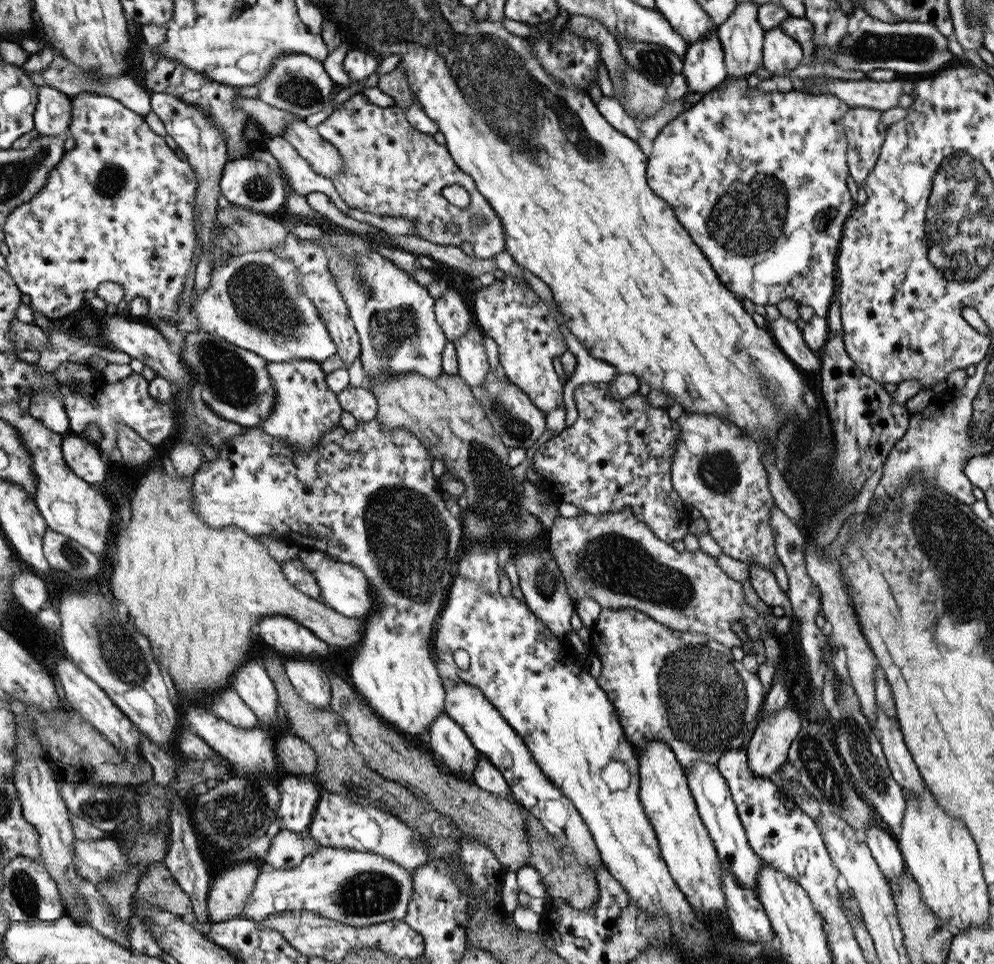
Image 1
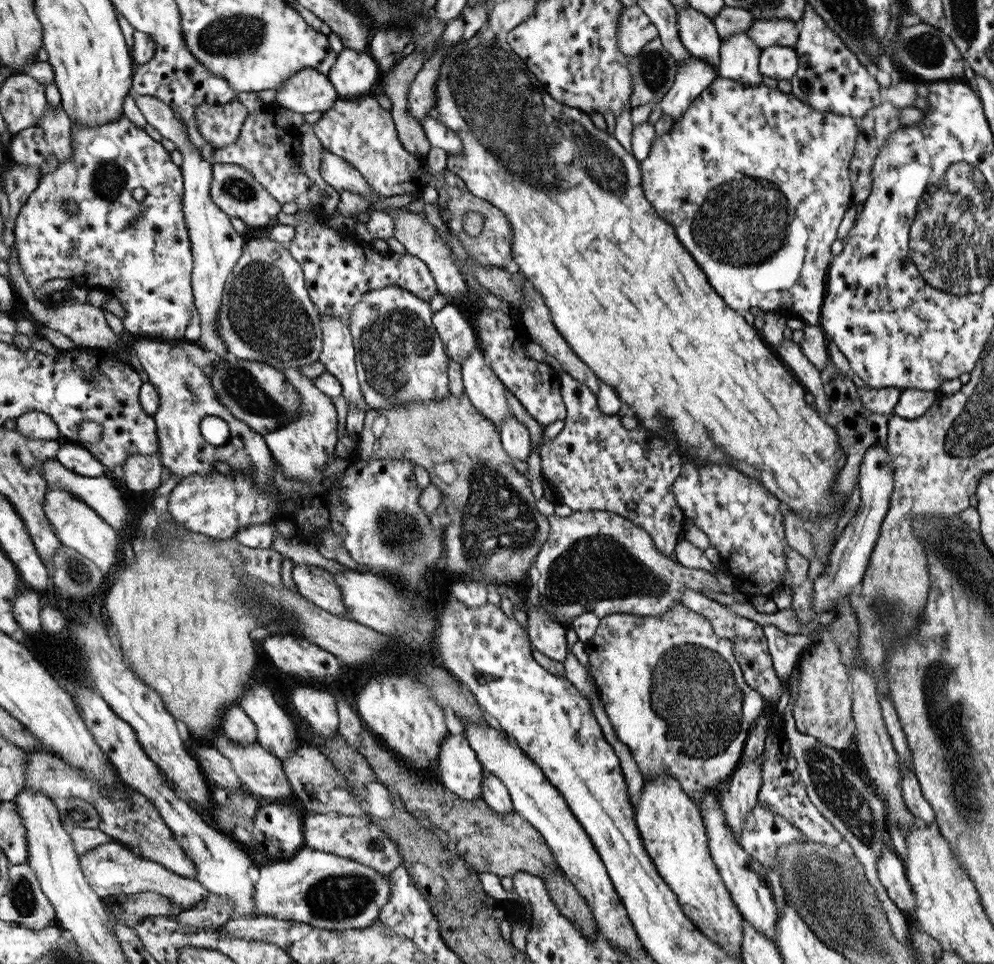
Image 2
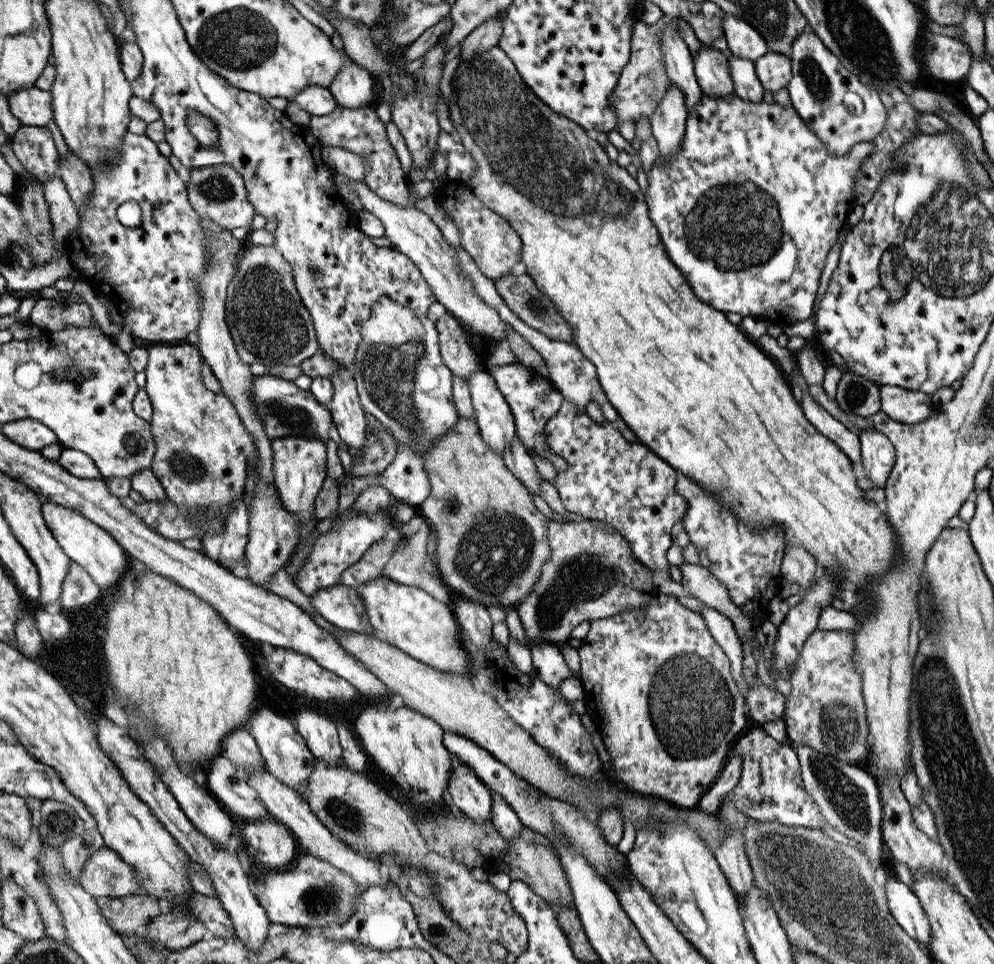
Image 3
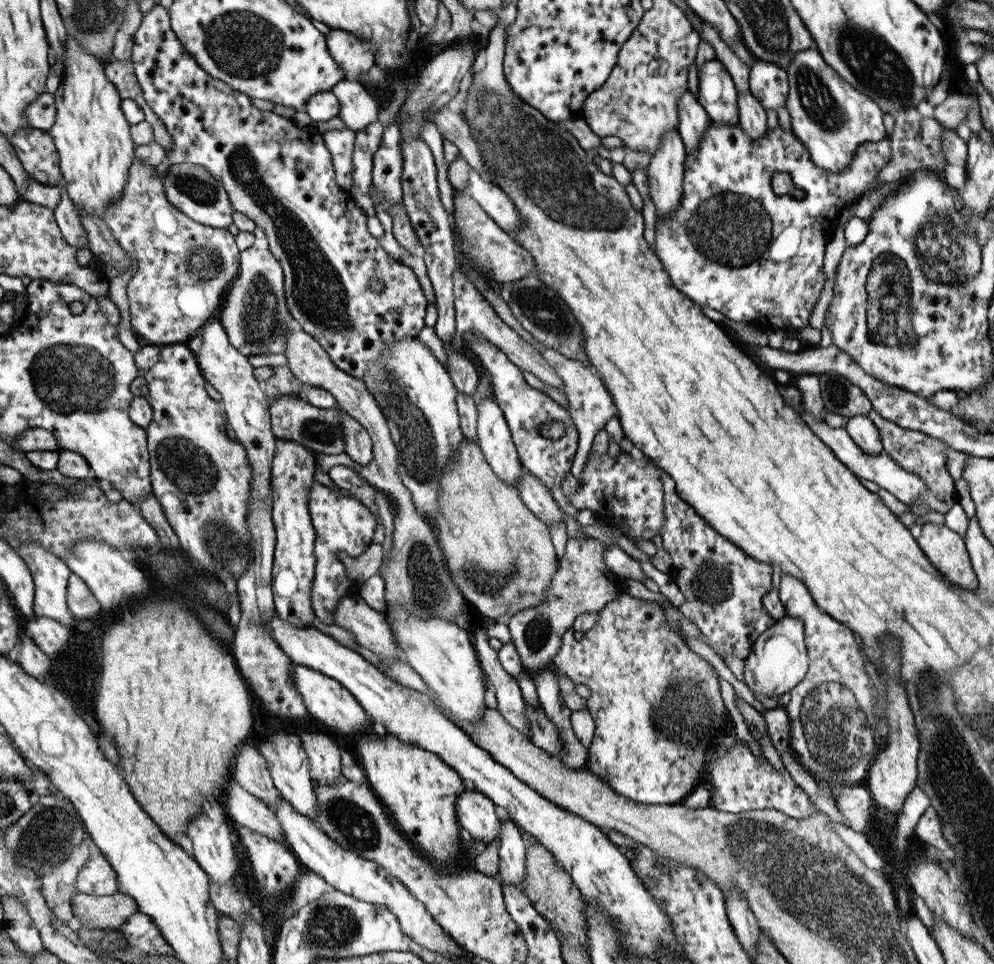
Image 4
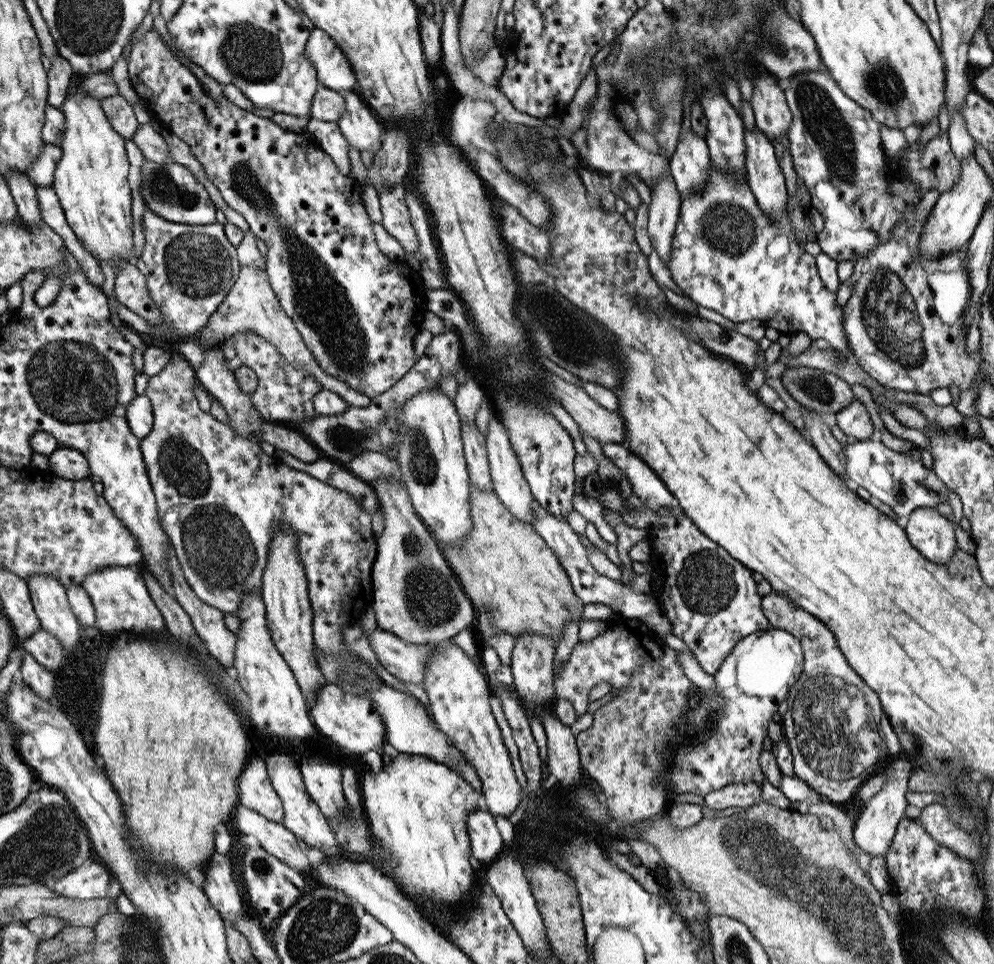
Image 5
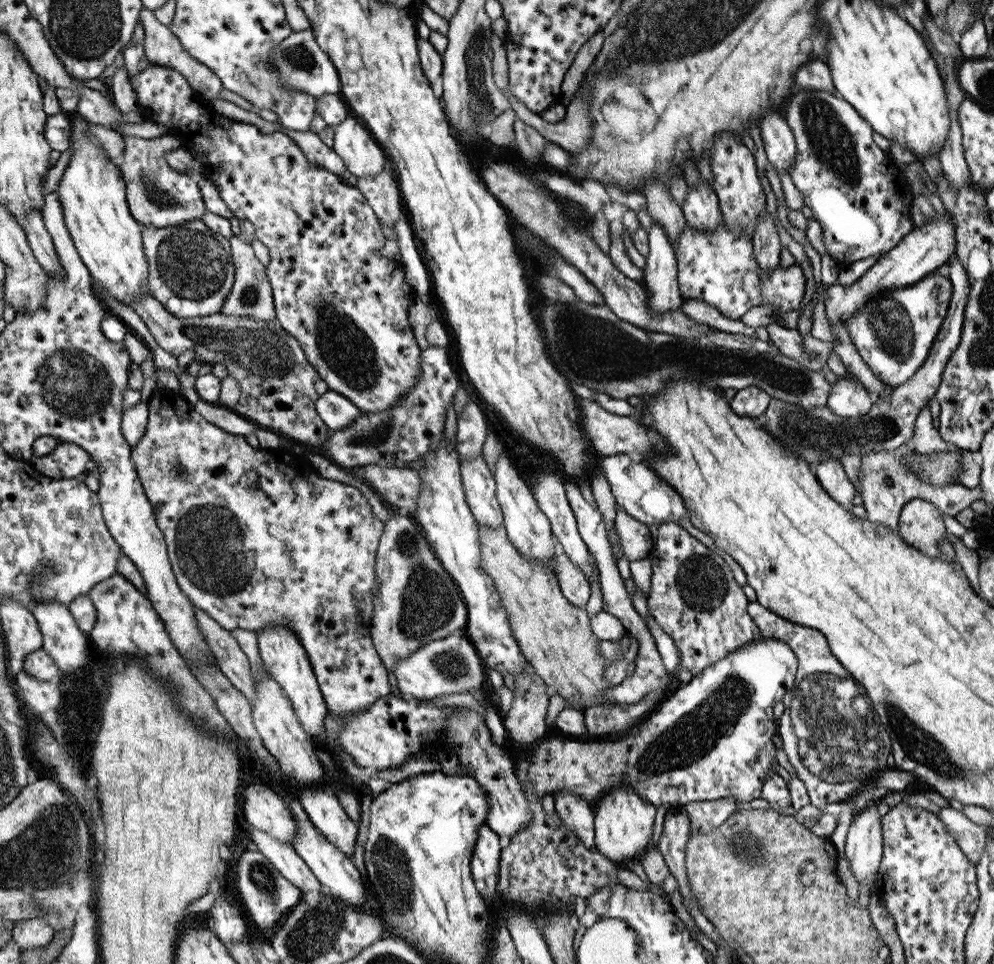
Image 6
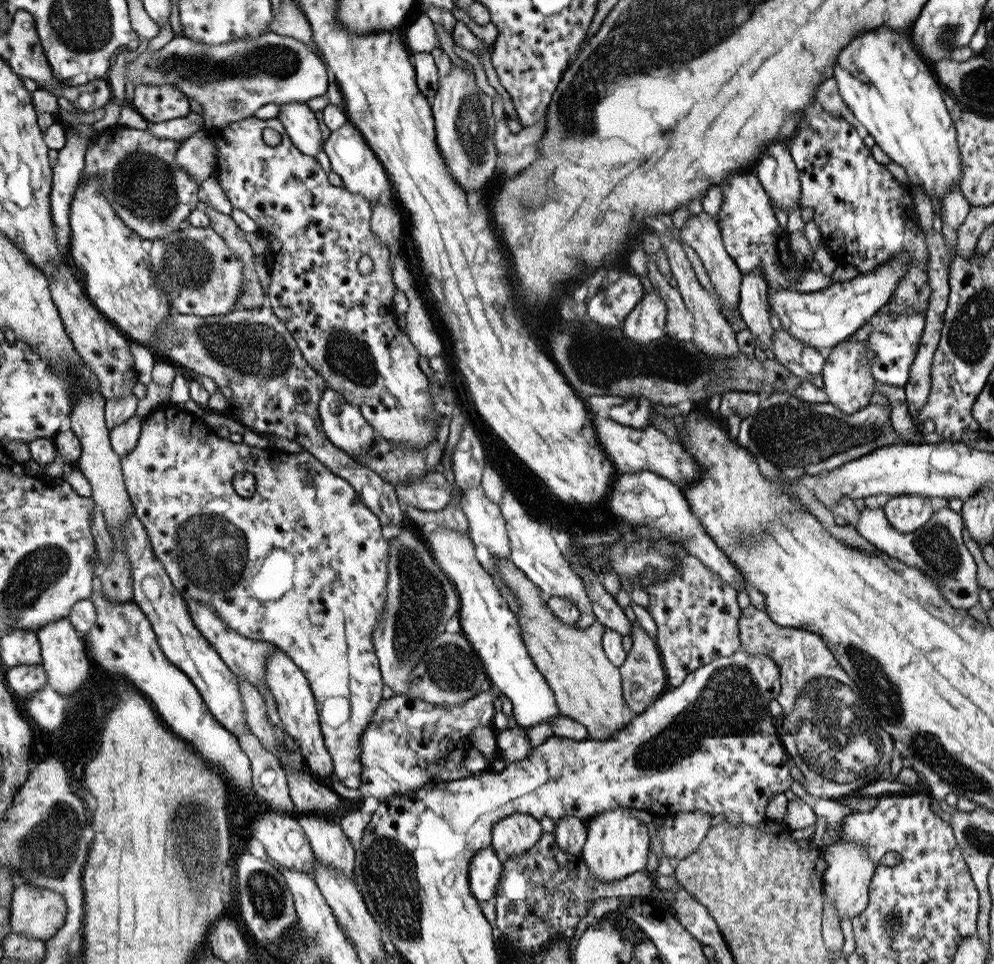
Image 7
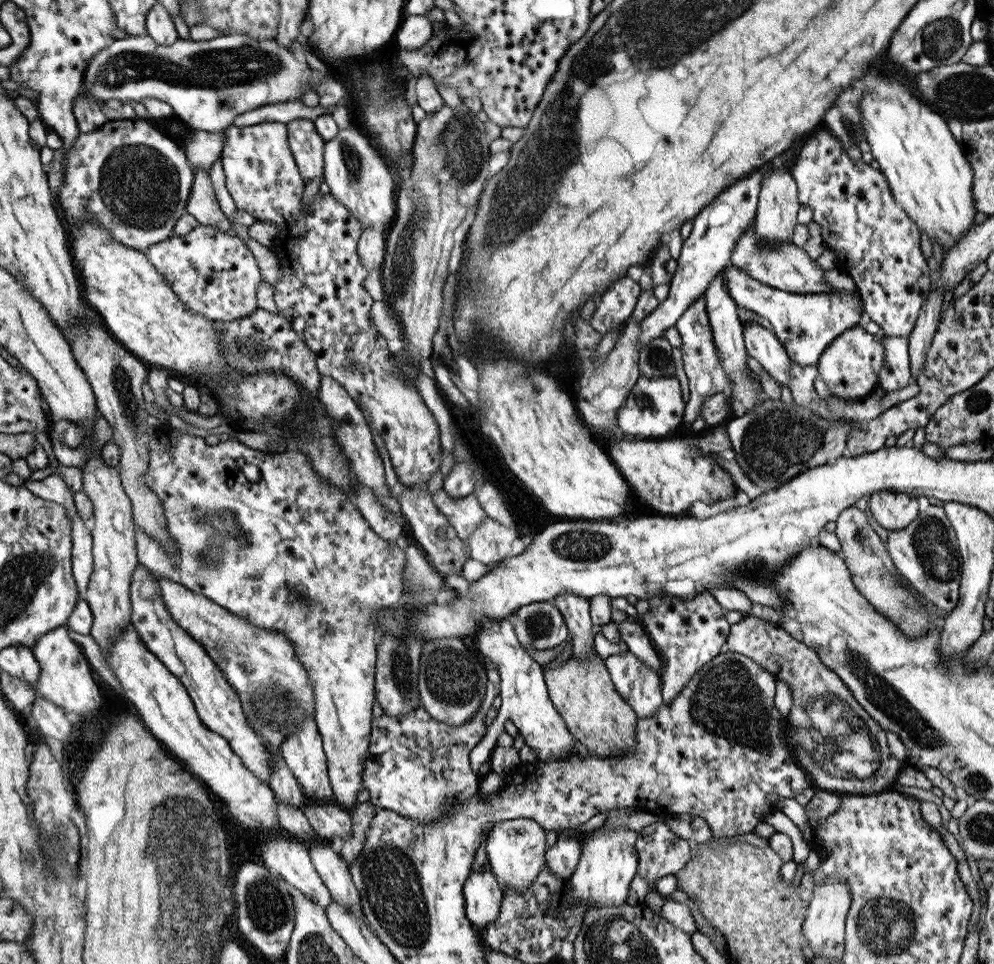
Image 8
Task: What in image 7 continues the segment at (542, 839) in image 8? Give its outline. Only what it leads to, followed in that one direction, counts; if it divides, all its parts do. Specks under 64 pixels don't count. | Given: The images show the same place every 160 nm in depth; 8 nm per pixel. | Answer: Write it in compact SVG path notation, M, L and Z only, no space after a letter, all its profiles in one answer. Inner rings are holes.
M514 813L495 825L491 844L500 862L506 863L510 859L520 859L542 837L542 826L534 816Z

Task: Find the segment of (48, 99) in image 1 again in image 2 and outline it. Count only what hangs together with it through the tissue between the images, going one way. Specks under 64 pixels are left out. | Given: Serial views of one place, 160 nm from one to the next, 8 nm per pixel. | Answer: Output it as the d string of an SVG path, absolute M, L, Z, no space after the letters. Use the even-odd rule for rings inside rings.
M48 105L44 116L37 124L44 129L46 142L51 147L51 152L56 155L57 161L64 162L73 157L71 140L72 121L65 110L60 106L53 109Z

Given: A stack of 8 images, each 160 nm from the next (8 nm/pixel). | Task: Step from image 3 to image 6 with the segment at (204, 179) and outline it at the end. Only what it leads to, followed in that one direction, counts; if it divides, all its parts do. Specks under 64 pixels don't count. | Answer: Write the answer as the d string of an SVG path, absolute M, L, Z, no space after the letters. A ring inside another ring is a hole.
M173 135L152 140L124 137L124 162L120 172L127 185L127 203L138 222L156 228L168 228L198 220L206 214L199 183L188 177L187 173L172 167L165 158L169 150L181 147L181 142Z

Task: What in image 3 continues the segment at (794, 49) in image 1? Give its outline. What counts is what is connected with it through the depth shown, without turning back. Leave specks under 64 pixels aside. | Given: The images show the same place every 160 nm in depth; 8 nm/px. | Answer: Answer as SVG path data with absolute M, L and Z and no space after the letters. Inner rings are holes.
M768 51L755 60L756 74L765 90L776 92L787 88L792 78L791 57Z

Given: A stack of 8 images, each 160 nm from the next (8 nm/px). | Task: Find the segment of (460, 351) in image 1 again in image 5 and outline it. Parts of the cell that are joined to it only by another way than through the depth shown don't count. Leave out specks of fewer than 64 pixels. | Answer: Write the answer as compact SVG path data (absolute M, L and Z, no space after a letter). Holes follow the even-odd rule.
M495 415L488 425L485 441L487 444L487 457L493 483L492 490L499 495L499 499L503 502L503 505L506 506L516 518L519 518L522 522L532 523L533 520L535 520L537 510L534 508L534 500L532 500L530 488L528 488L528 484L526 484L526 480L524 480L524 476L522 476L522 470L520 470L521 462L518 462L519 457L512 446L511 440L508 440L506 428L504 428L503 422L498 415Z

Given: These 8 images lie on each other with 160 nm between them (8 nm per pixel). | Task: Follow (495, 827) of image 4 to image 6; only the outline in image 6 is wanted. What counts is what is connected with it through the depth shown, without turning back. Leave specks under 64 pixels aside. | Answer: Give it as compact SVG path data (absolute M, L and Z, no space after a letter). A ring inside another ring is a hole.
M482 824L479 830L479 841L476 842L474 857L472 858L472 870L476 881L486 880L490 876L498 874L500 868L500 836Z

